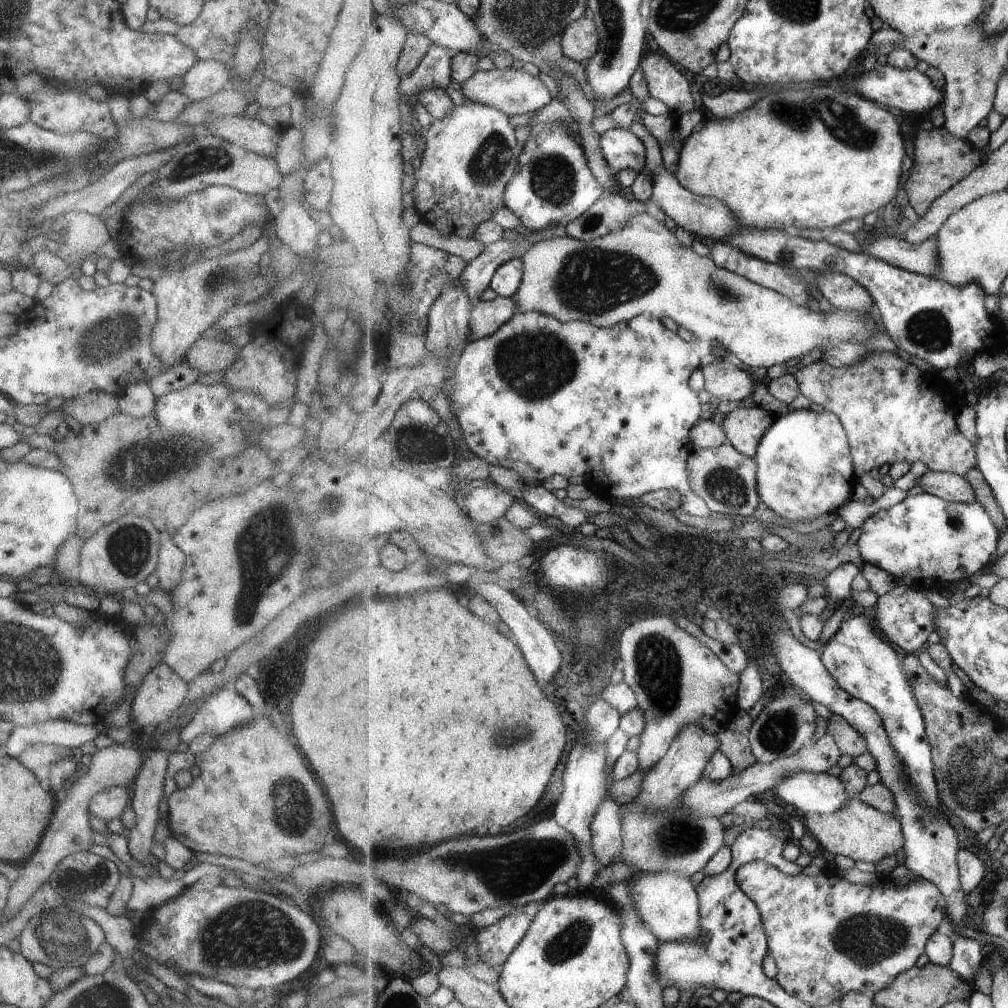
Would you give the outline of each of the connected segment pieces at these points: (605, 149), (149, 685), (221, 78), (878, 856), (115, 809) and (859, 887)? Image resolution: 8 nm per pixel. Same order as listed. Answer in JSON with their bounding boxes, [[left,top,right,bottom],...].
[[600,128,646,174],[130,661,187,726],[178,59,227,102],[800,798,906,862],[86,786,131,822],[736,860,948,1007]]

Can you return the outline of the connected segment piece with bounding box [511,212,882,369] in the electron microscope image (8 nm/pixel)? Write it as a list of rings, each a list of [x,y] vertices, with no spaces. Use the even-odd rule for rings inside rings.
[[[639,212],[632,215],[632,219],[628,222],[626,227],[619,232],[611,233],[604,237],[590,240],[589,242],[577,240],[573,237],[565,237],[564,235],[553,237],[552,239],[547,239],[545,241],[539,241],[530,246],[530,250],[522,256],[521,260],[523,261],[525,271],[523,282],[521,283],[520,289],[511,297],[518,305],[516,310],[517,314],[537,311],[557,317],[565,323],[581,321],[597,325],[601,328],[612,327],[620,322],[631,320],[633,317],[645,313],[656,316],[657,318],[665,318],[665,316],[668,316],[677,325],[691,331],[697,338],[719,343],[732,354],[732,357],[740,365],[746,368],[750,366],[764,366],[767,369],[771,368],[771,366],[775,366],[775,364],[793,363],[801,359],[805,354],[809,354],[811,350],[823,353],[833,345],[842,342],[857,342],[857,340],[871,336],[875,331],[881,331],[882,328],[878,312],[874,313],[872,311],[871,313],[858,313],[855,311],[846,311],[845,309],[837,309],[833,306],[836,309],[835,312],[821,311],[822,314],[819,314],[819,312],[814,312],[809,307],[798,305],[795,301],[792,301],[789,297],[783,296],[780,292],[754,283],[748,278],[731,272],[729,269],[721,268],[712,257],[701,257],[699,254],[696,254],[695,250],[692,248],[687,248],[685,245],[682,245],[675,232],[671,232],[671,230],[665,226],[665,223],[655,220],[655,218],[649,216],[647,212]]]

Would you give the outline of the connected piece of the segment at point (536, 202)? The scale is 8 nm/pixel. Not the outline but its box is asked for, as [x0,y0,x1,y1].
[504,122,604,232]

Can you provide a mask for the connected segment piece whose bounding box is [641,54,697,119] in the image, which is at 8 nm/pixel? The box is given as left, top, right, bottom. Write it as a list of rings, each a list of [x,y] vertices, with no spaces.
[[[647,54],[642,58],[648,82],[648,92],[652,99],[662,101],[669,108],[669,115],[676,119],[697,109],[697,102],[691,94],[691,84],[687,76],[664,56]]]

